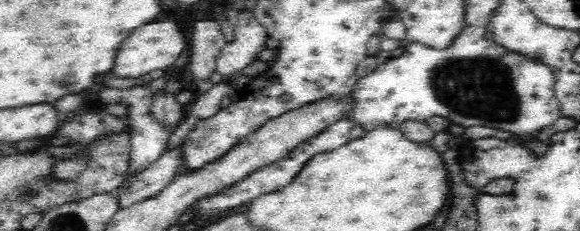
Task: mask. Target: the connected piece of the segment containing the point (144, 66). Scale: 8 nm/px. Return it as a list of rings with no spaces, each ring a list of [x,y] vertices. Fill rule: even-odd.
[[[176,18],[154,20],[152,24],[144,24],[136,28],[136,32],[132,32],[128,40],[124,40],[118,54],[118,62],[112,72],[120,78],[138,78],[160,68],[169,71],[171,66],[180,61],[180,54],[189,50],[189,43],[190,38],[186,36],[184,28],[178,24]]]

